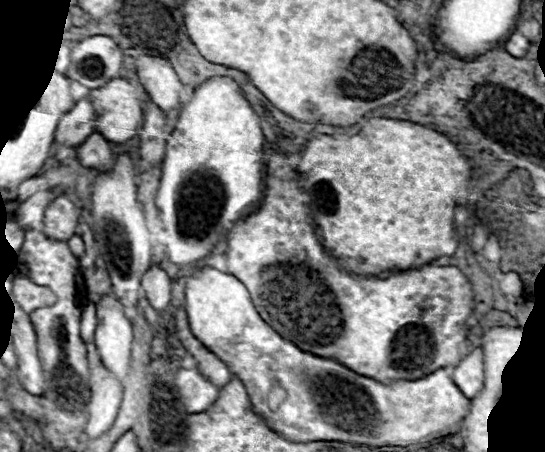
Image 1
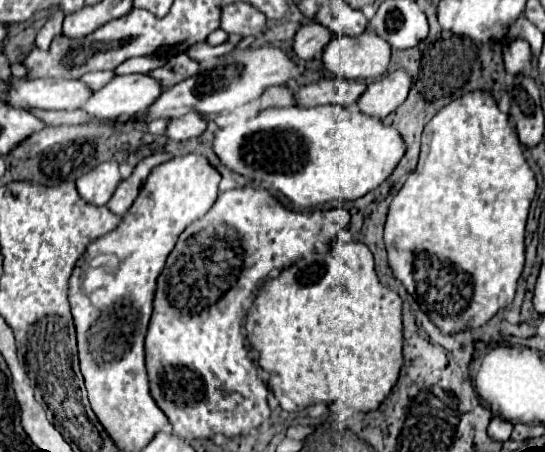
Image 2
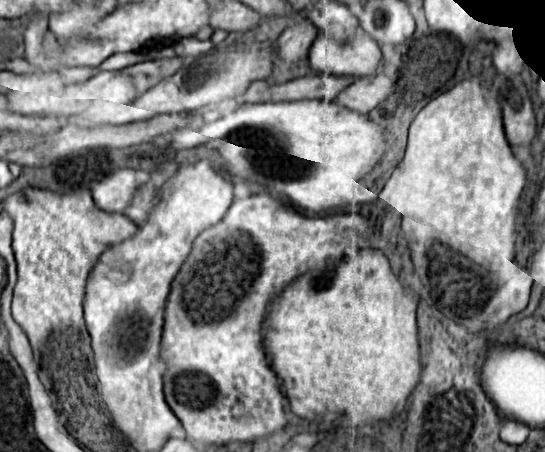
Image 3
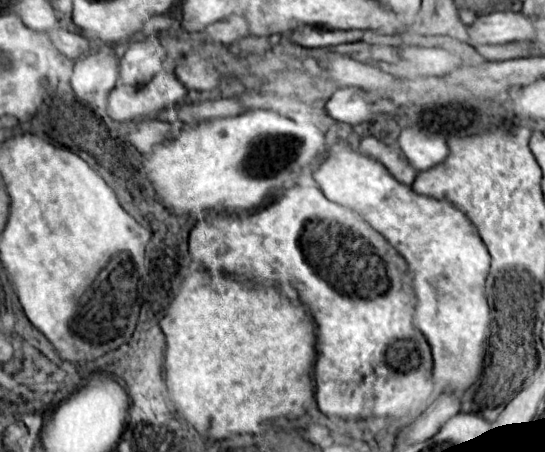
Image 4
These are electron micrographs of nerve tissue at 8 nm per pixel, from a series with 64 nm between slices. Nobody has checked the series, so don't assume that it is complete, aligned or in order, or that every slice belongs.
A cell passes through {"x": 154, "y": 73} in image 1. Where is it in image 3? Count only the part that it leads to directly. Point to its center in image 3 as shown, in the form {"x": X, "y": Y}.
{"x": 363, "y": 96}

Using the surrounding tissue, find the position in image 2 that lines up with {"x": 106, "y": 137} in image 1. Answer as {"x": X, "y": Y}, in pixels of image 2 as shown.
{"x": 327, "y": 45}

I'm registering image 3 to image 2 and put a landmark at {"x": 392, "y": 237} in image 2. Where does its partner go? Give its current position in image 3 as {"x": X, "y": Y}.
{"x": 406, "y": 243}

